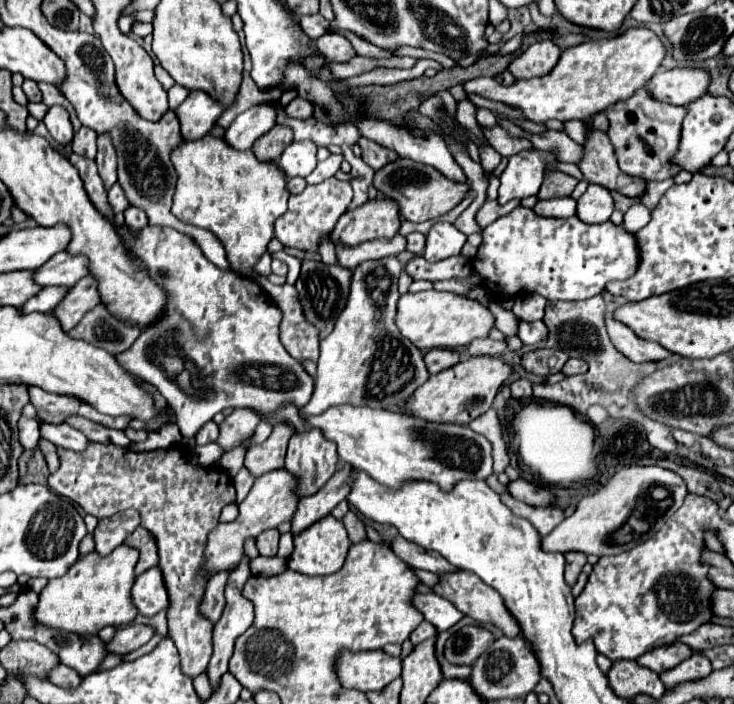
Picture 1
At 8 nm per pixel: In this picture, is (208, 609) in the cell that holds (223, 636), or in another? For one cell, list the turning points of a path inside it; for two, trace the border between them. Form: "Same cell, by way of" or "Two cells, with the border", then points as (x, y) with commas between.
Two cells, with the border (213, 625), (216, 625), (218, 623), (218, 620), (220, 620), (220, 618), (222, 617), (226, 605), (225, 587), (227, 584), (229, 573)

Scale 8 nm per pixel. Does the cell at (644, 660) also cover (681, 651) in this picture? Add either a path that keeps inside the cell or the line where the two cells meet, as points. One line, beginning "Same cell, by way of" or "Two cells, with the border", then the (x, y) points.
Same cell, by way of (664, 657)

